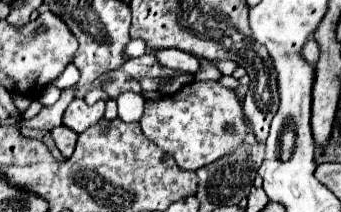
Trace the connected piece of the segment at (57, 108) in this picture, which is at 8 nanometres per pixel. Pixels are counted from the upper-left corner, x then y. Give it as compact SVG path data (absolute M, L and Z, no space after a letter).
M68 89L60 95L60 99L50 105L50 107L42 107L40 113L32 119L26 121L26 127L30 129L44 129L44 131L52 131L54 127L58 127L58 123L62 123L62 115L64 115L64 109L68 107L68 103L74 99L74 89Z

